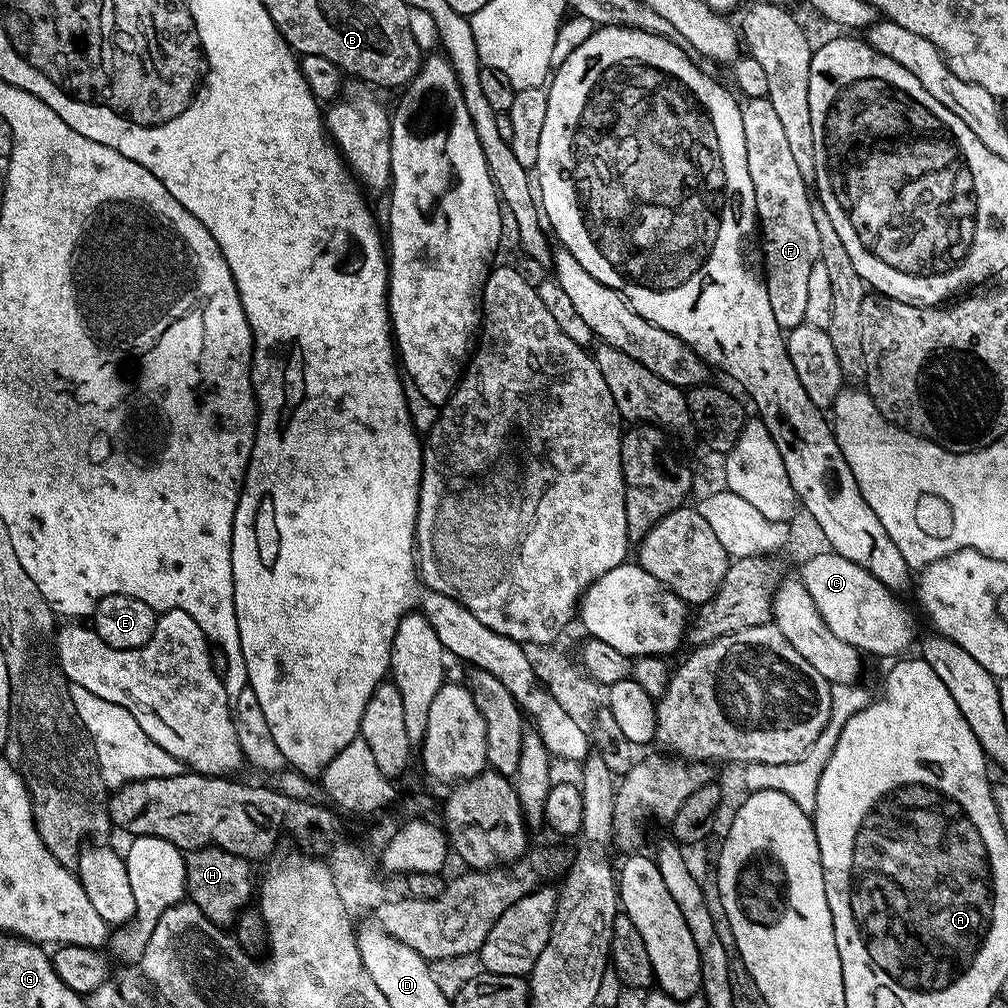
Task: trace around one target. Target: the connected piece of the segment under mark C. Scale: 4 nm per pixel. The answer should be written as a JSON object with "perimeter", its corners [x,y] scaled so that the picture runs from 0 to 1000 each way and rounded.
{"perimeter":[[[827,547],[795,559],[792,565],[792,574],[808,595],[812,609],[815,609],[815,617],[819,617],[835,637],[843,637],[843,641],[860,650],[862,647],[865,651],[884,653],[892,652],[896,643],[904,641],[904,609],[893,600],[894,592],[875,581],[863,565],[855,565],[851,558],[843,558],[843,554],[835,554]]]}

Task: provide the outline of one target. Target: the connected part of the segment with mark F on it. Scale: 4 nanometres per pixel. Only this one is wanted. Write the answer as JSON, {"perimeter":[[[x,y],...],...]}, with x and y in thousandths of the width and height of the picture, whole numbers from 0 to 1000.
{"perimeter":[[[761,97],[739,98],[734,112],[736,113],[736,133],[740,133],[740,165],[748,181],[750,216],[752,230],[756,235],[760,288],[764,292],[764,304],[768,308],[768,315],[772,318],[772,323],[776,327],[785,327],[798,320],[804,268],[808,268],[808,264],[813,257],[813,234],[805,212],[807,195],[804,193],[804,185],[799,182],[796,172],[792,169],[792,161],[788,161],[788,156],[784,154],[780,132],[776,130],[776,120],[768,110],[768,105],[764,105]]]}

